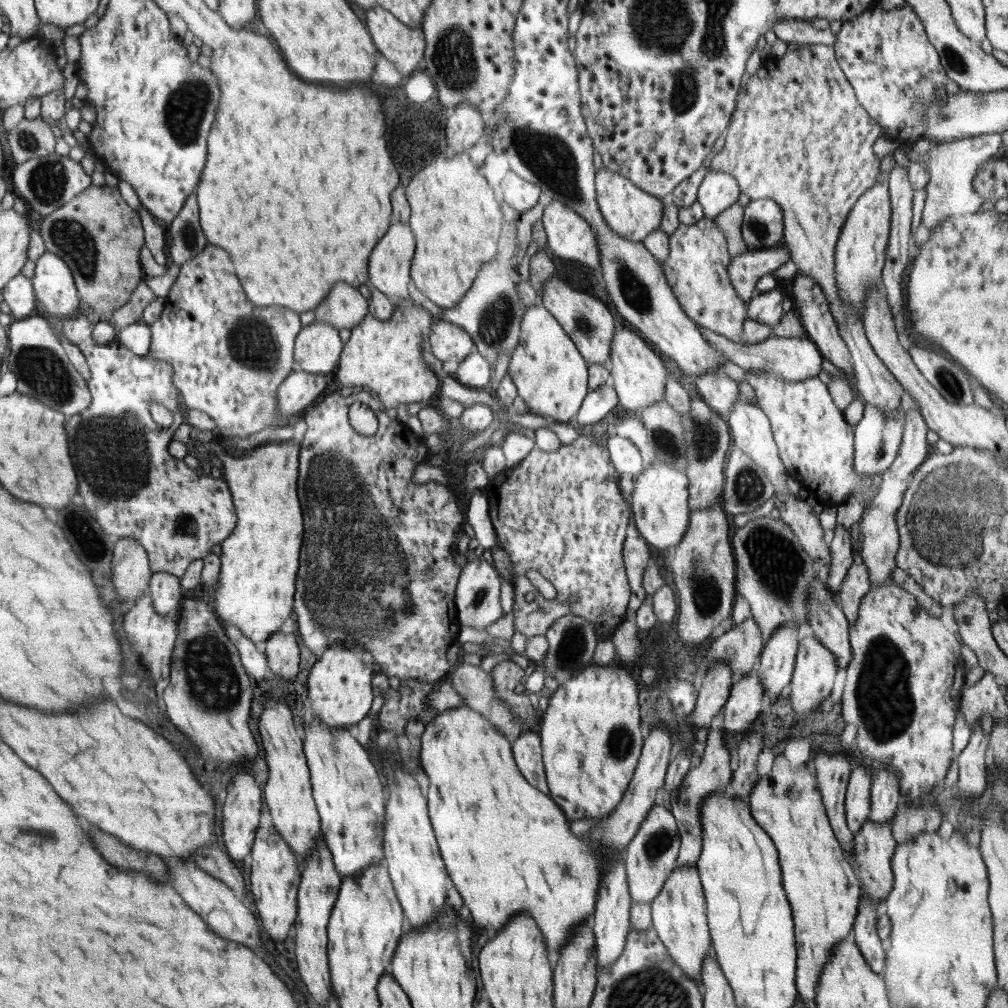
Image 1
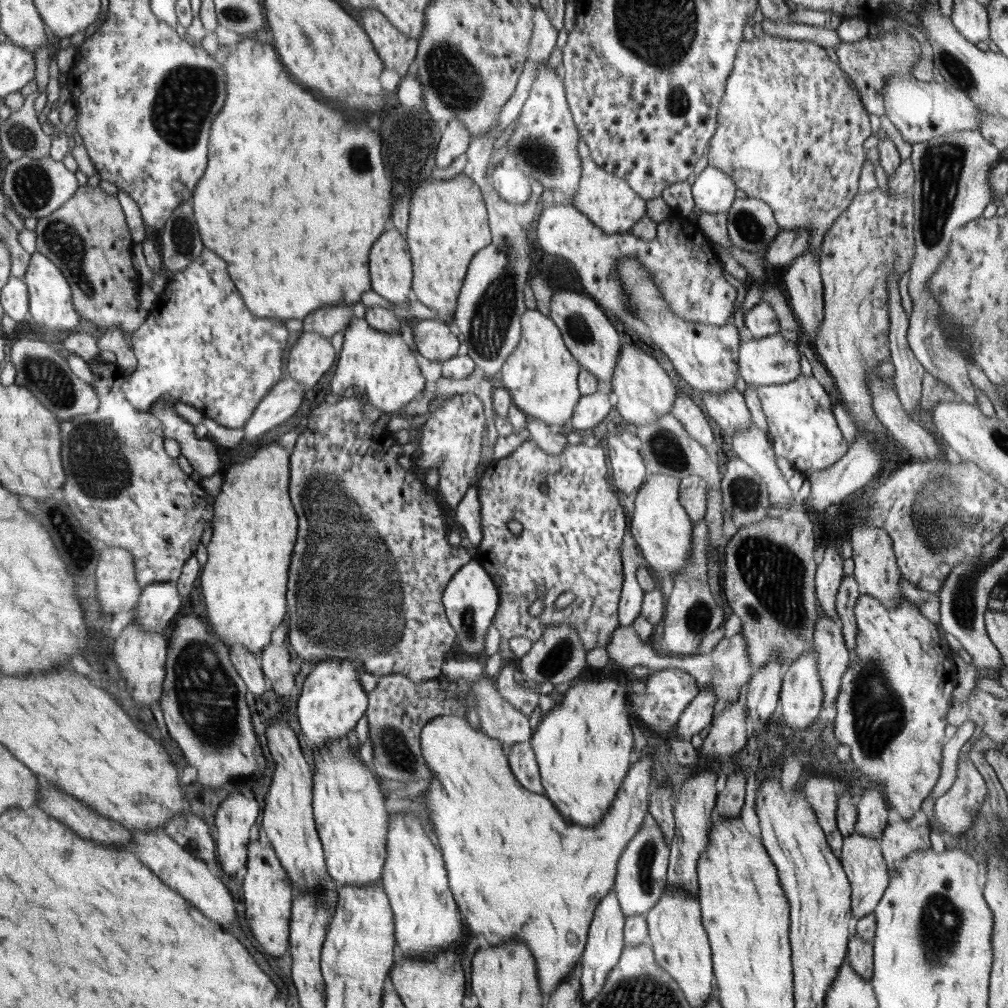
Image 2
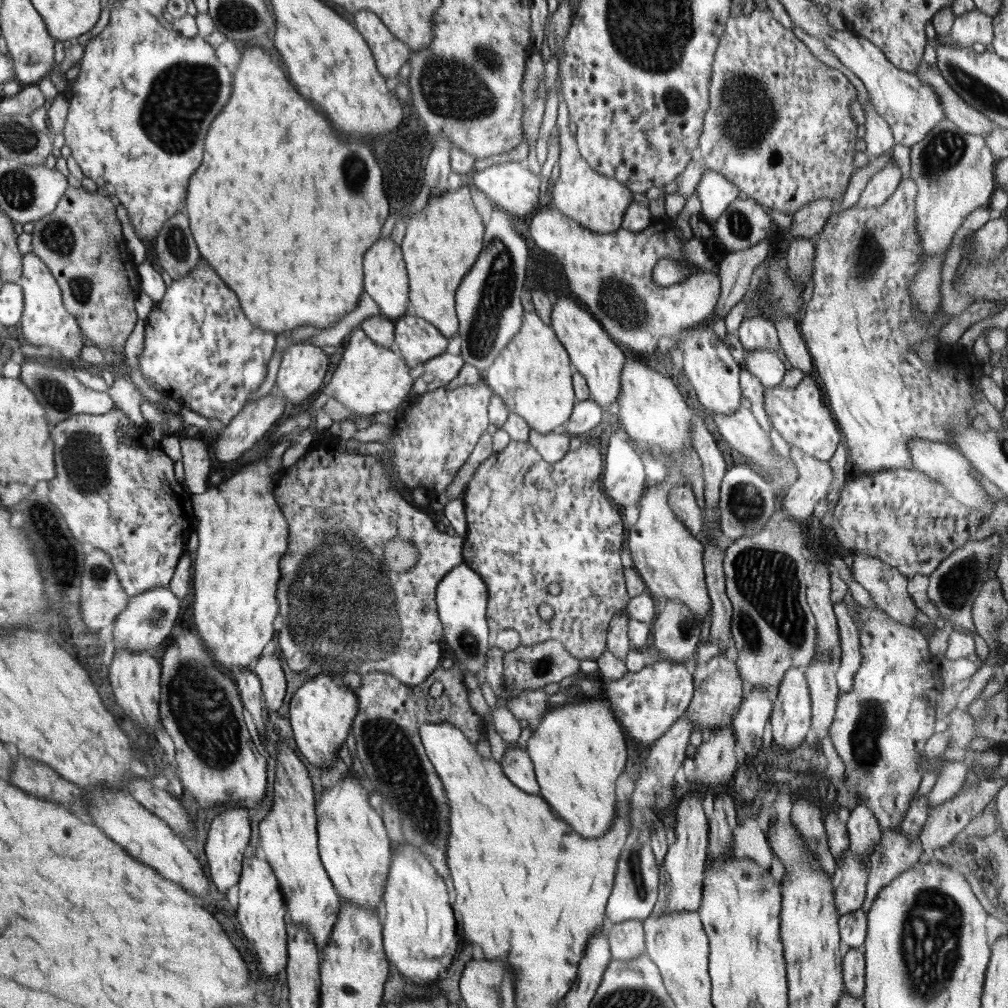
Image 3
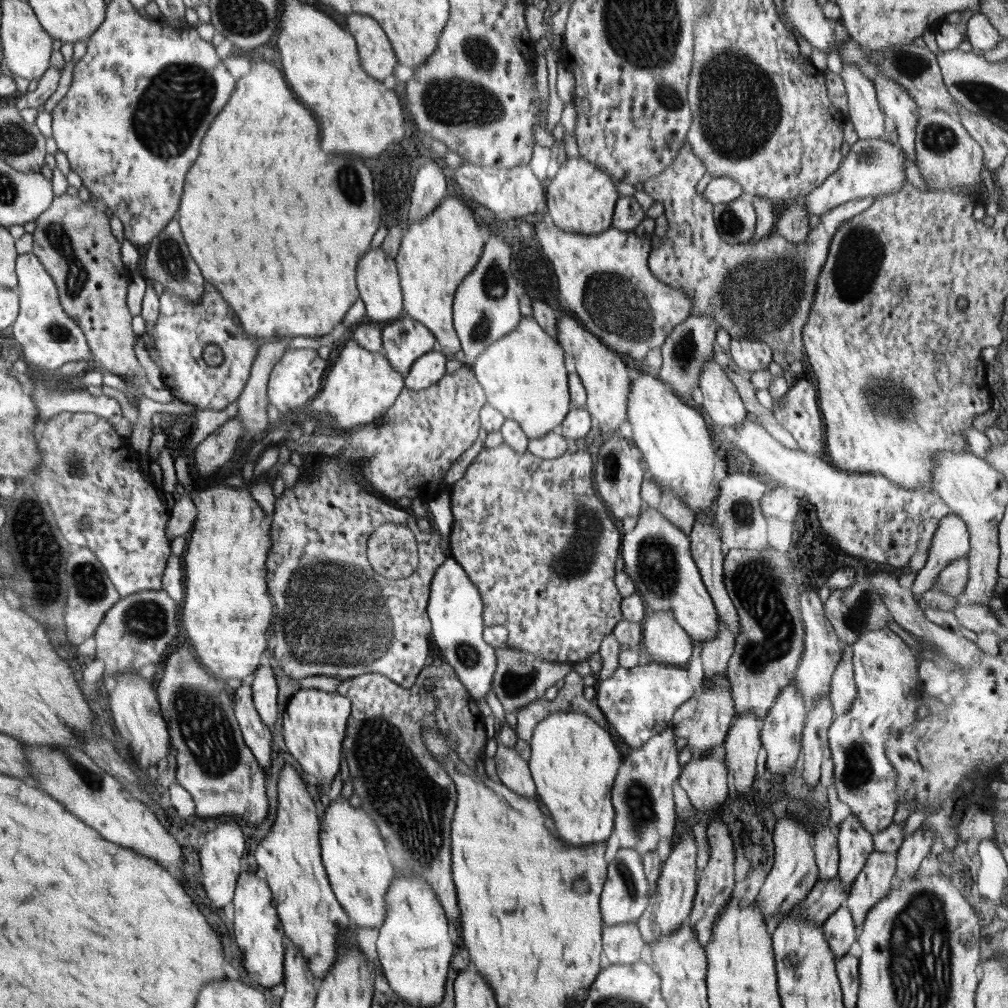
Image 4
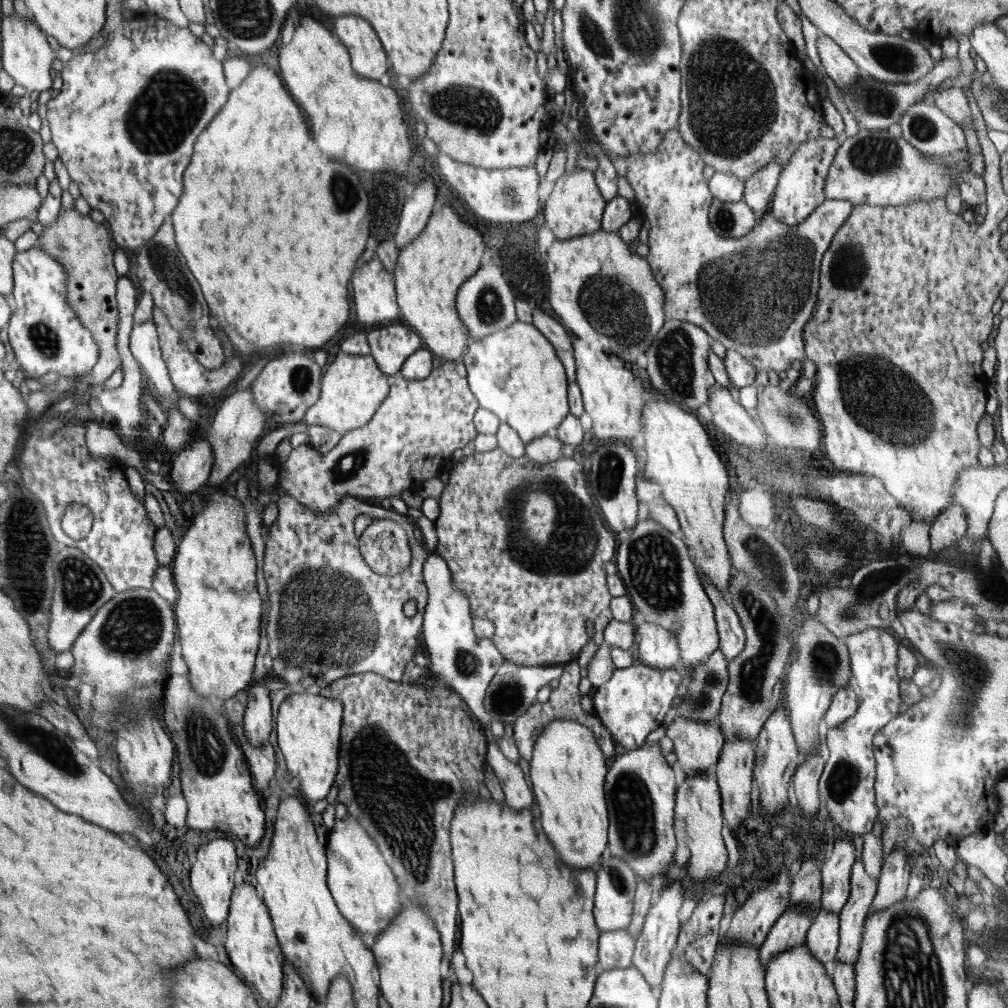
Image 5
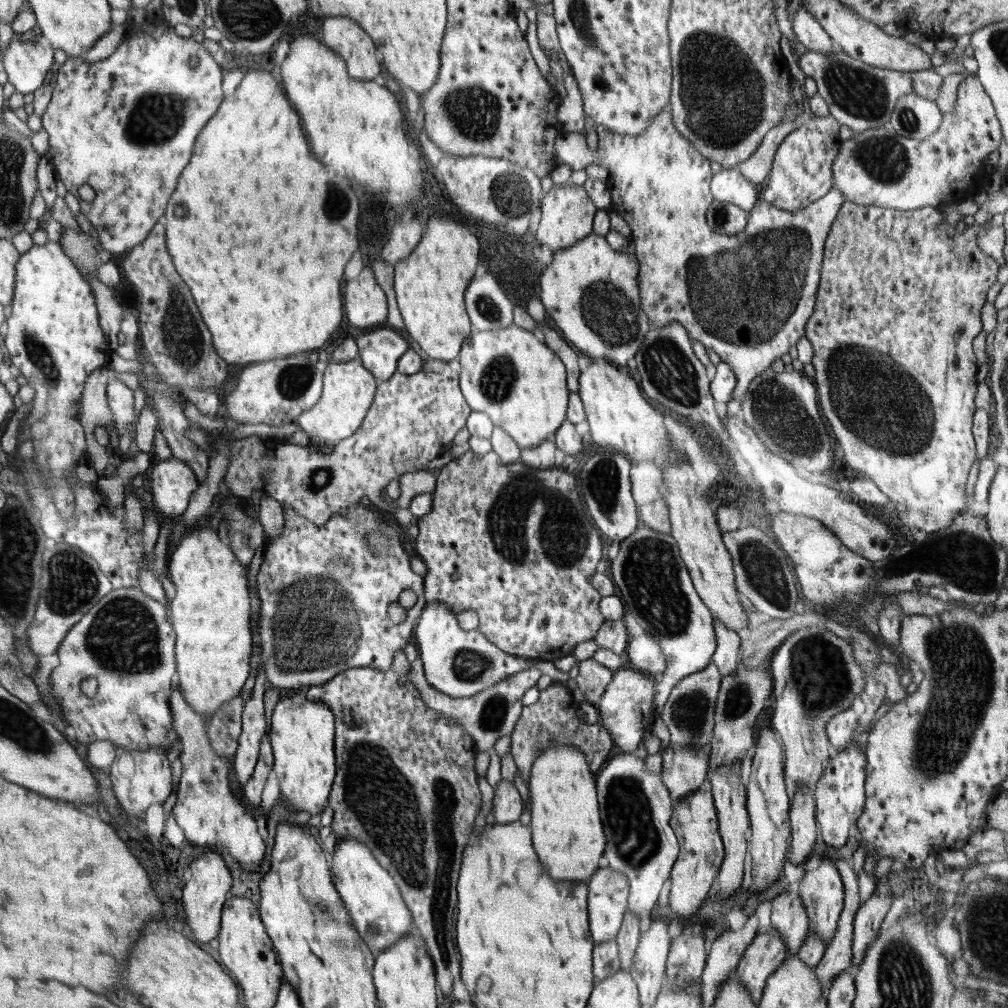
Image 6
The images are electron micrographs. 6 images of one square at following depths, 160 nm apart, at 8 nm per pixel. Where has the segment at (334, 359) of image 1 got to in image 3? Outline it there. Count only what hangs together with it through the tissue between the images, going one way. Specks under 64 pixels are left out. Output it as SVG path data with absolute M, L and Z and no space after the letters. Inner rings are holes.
M298 342L285 350L276 384L287 402L298 404L320 390L328 360L324 350L313 344Z

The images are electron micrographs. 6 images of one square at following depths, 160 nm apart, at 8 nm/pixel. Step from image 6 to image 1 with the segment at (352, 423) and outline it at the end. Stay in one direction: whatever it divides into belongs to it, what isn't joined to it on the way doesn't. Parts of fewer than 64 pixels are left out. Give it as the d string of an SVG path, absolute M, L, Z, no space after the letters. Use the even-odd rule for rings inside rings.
M421 305L398 307L388 320L368 314L351 329L333 377L342 386L363 388L385 409L410 402L430 401L438 390L440 378L428 367L422 355L422 342L428 340L434 322L437 322L437 317L431 316Z

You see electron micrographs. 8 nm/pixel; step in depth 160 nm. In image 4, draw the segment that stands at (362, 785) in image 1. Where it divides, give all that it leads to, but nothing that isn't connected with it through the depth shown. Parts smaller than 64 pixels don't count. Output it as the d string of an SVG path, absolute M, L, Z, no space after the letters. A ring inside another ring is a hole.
M339 796L326 805L320 819L321 857L333 893L358 928L380 927L386 916L385 894L395 877L386 843L374 820Z

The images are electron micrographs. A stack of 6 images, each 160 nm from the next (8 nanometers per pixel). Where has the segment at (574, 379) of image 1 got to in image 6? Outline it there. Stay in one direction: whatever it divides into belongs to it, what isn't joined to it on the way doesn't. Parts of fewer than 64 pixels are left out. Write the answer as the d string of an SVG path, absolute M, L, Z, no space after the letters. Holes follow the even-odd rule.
M514 323L496 330L472 330L462 343L458 359L461 368L459 385L465 401L473 411L490 416L494 426L502 427L521 449L538 446L567 419L570 392L565 364L532 332Z

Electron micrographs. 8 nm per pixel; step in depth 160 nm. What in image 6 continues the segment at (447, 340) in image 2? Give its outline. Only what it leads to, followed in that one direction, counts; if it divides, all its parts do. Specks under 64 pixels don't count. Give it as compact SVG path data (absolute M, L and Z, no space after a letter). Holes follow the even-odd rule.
M384 327L357 338L359 357L379 381L388 380L396 371L400 357L409 349L409 342L398 331Z

